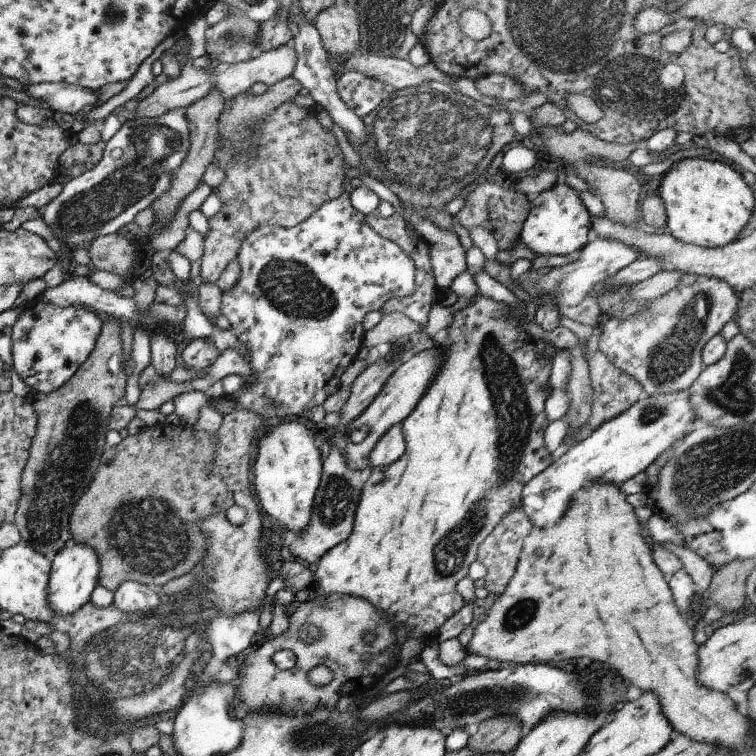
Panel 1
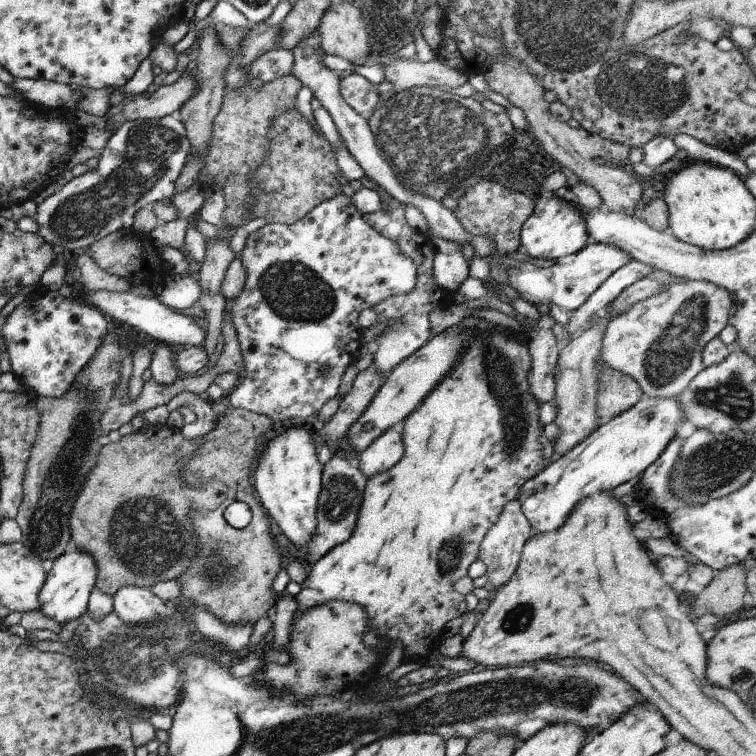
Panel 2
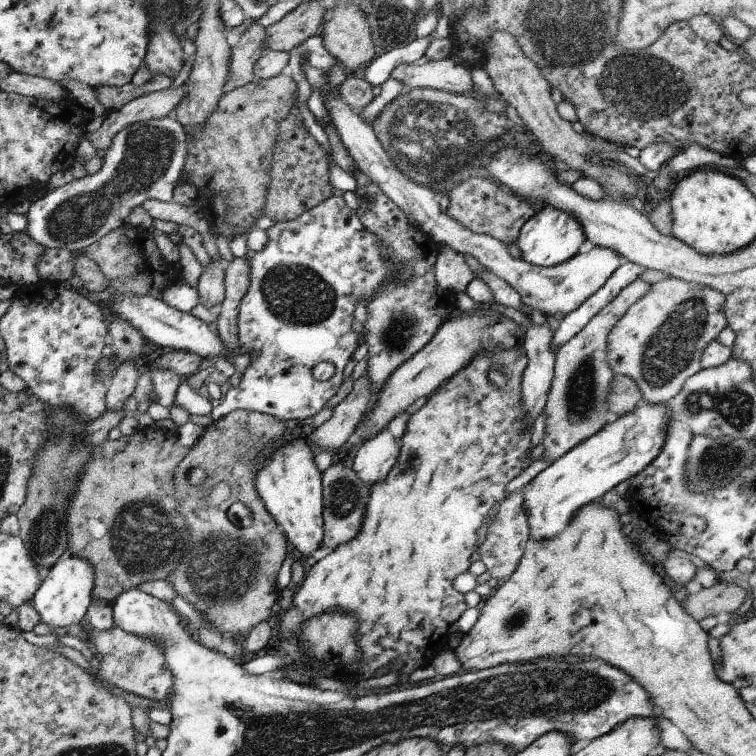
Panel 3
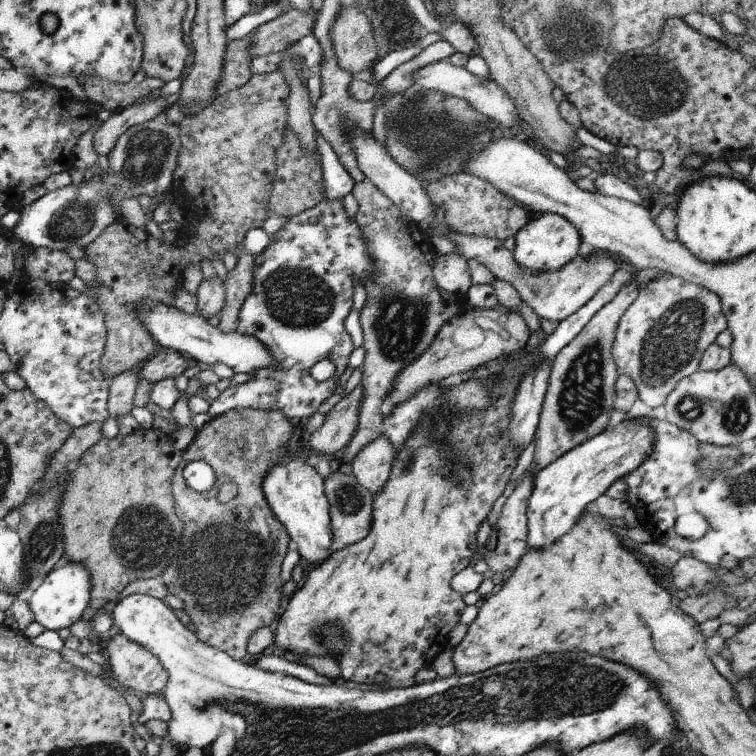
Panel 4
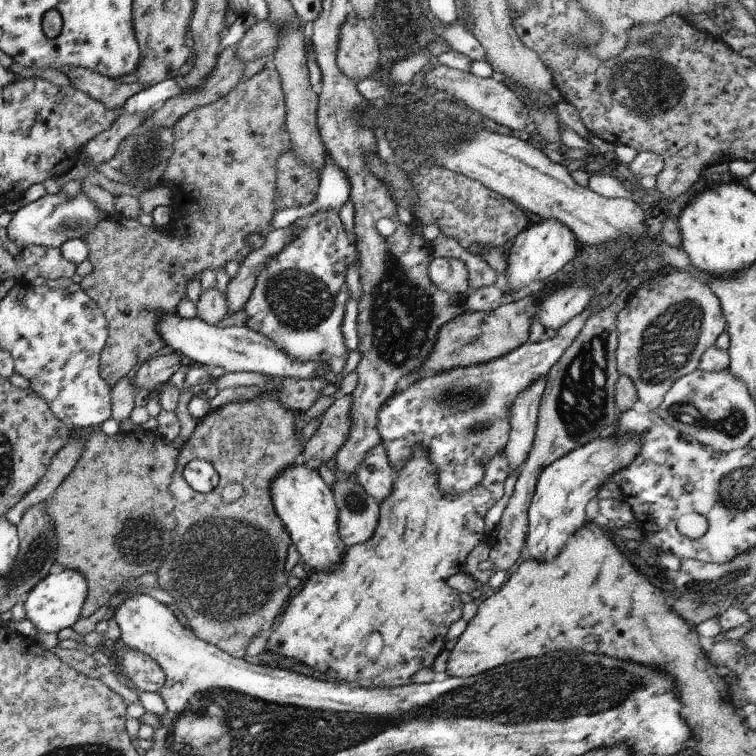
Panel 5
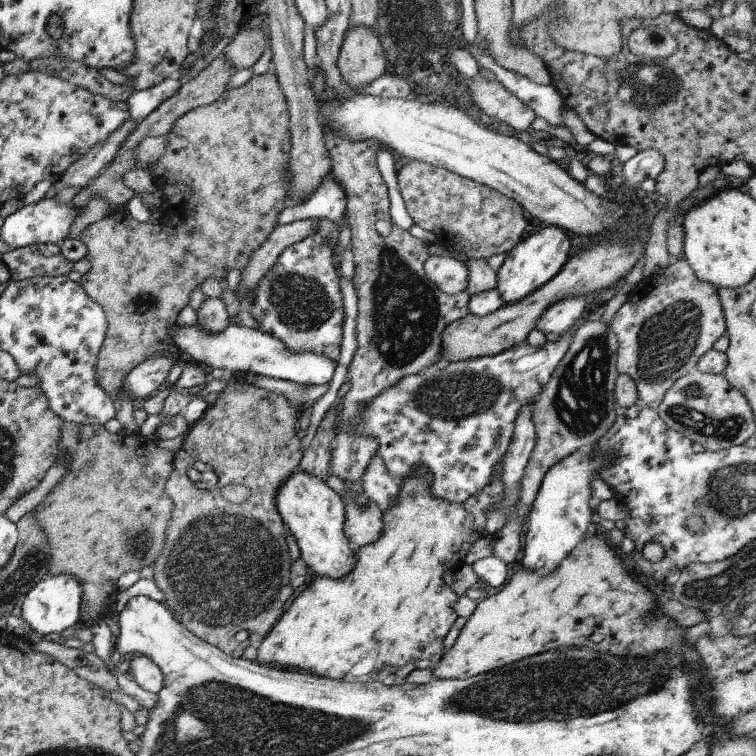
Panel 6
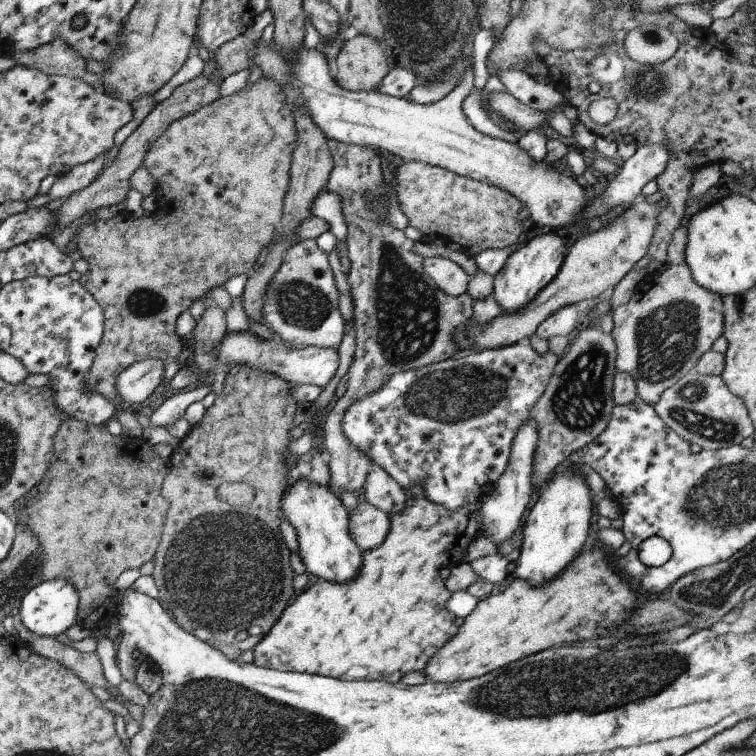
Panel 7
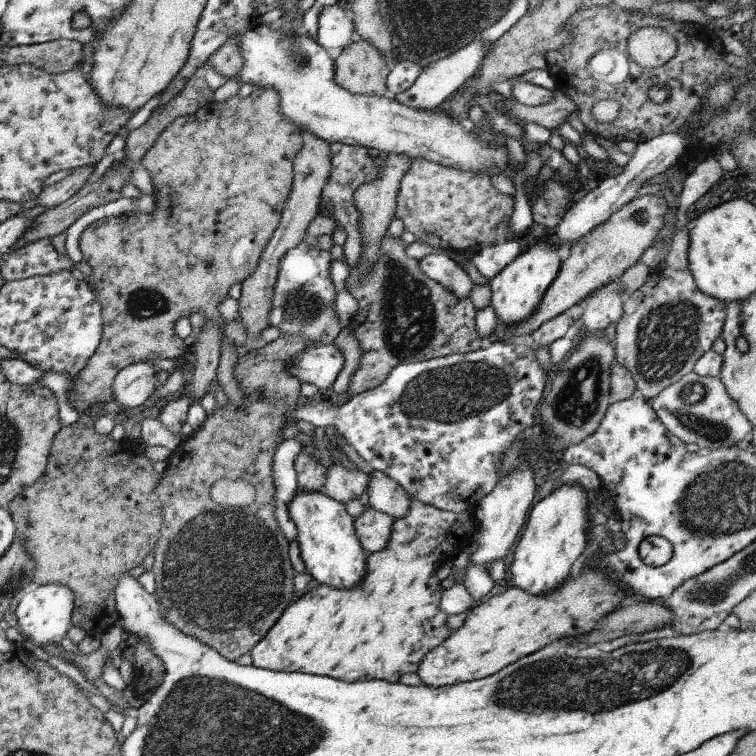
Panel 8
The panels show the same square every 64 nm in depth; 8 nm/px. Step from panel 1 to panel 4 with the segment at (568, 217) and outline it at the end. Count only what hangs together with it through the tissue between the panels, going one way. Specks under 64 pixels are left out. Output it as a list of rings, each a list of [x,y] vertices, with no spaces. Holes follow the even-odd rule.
[[[541,213],[527,221],[514,236],[515,248],[512,257],[519,266],[534,271],[554,271],[577,256],[582,242],[575,225],[555,213]]]

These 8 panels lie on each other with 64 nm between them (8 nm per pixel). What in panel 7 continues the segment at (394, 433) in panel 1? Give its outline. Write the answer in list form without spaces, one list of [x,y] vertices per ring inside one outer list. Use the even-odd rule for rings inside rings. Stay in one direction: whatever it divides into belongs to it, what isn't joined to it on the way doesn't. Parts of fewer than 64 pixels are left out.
[[[371,464],[359,496],[384,513],[399,512],[405,502],[404,490],[383,468]]]

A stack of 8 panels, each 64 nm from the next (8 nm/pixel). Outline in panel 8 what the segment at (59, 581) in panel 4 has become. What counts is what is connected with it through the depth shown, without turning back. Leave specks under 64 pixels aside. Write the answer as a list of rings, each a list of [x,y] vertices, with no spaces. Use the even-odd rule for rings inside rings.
[[[60,584],[39,585],[28,592],[18,602],[14,611],[18,631],[25,640],[31,639],[37,646],[47,643],[57,643],[66,636],[70,629],[71,615],[74,607],[74,596],[70,588]]]

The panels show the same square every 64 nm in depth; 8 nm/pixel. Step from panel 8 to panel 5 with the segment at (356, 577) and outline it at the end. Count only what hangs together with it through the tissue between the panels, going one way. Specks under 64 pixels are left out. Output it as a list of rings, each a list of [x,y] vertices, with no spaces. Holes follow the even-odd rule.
[[[302,463],[289,465],[271,479],[268,493],[301,563],[314,571],[332,571],[338,567],[345,547],[340,544],[336,531],[336,506],[330,488],[317,470]]]

